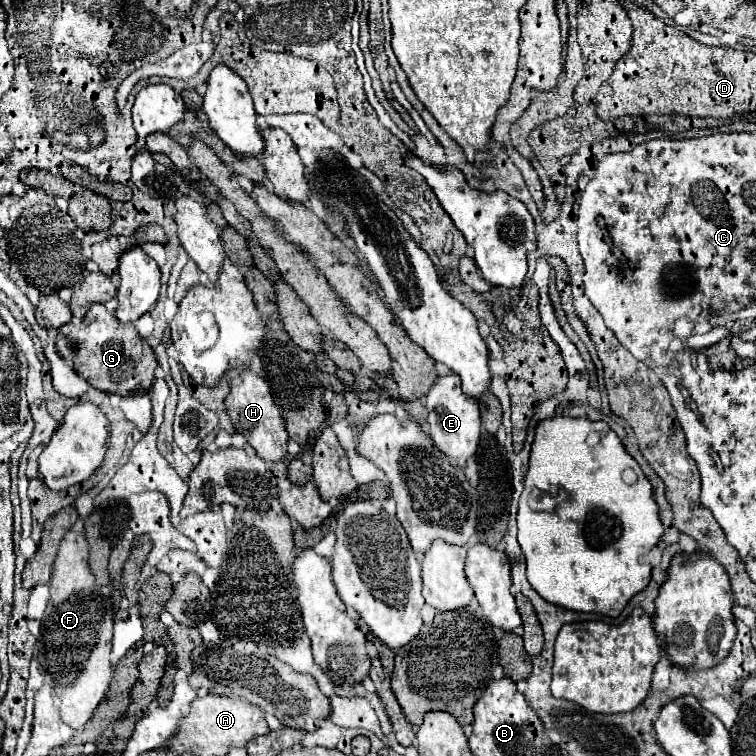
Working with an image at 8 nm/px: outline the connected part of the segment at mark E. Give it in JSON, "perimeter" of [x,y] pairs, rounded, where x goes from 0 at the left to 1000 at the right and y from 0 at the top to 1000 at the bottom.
{"perimeter":[[[587,495],[577,497],[569,519],[563,521],[563,540],[566,540],[566,566],[574,587],[587,598],[587,603],[603,608],[614,619],[616,608],[627,603],[632,595],[632,582],[635,582],[632,529],[614,524],[606,495]]]}

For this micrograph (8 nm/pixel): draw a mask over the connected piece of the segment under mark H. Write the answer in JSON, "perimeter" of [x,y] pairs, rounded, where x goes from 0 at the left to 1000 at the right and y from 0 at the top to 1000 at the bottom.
{"perimeter":[[[323,489],[323,495],[310,500],[304,505],[304,521],[299,524],[296,534],[299,534],[299,545],[302,545],[312,571],[328,582],[328,587],[339,595],[339,601],[347,608],[362,611],[362,608],[376,606],[378,582],[381,582],[381,574],[376,569],[376,556],[373,556],[370,542],[365,540],[360,524],[357,524],[354,508],[341,495]]]}

